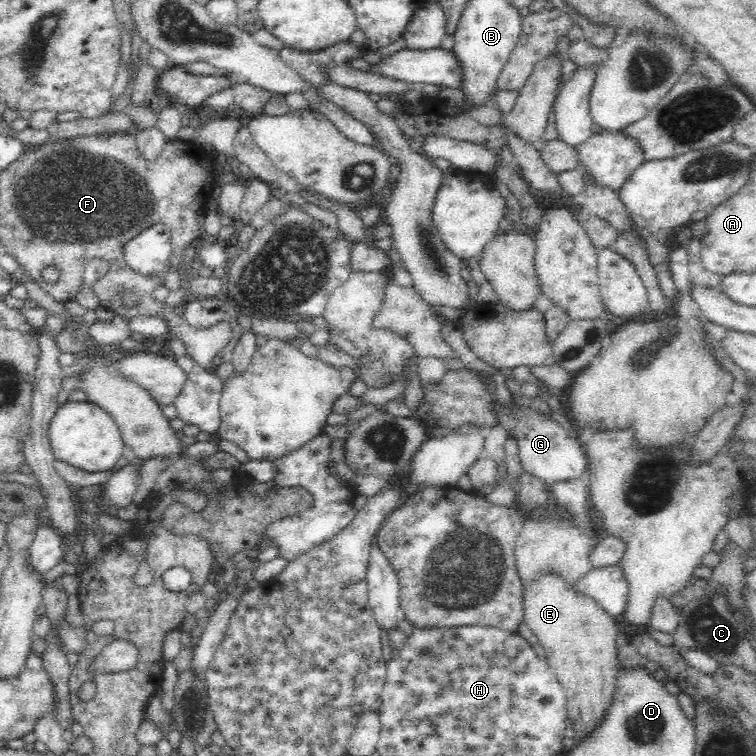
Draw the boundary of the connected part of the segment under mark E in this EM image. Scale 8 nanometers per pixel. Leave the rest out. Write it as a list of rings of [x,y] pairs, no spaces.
[[[542,573],[532,584],[523,587],[523,593],[523,622],[526,622],[544,648],[545,659],[564,690],[566,695],[564,711],[566,721],[571,723],[575,732],[573,737],[575,745],[593,733],[614,700],[619,673],[616,646],[619,628],[616,627],[616,620],[612,615],[606,613],[592,598],[578,595],[560,575]]]

